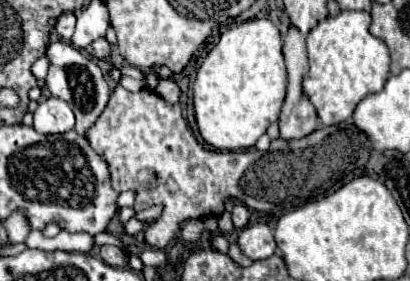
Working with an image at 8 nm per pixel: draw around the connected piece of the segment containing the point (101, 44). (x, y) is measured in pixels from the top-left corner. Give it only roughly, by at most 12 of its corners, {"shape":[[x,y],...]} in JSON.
{"shape":[[107,39],[93,41],[87,53],[97,59],[111,57]]}

